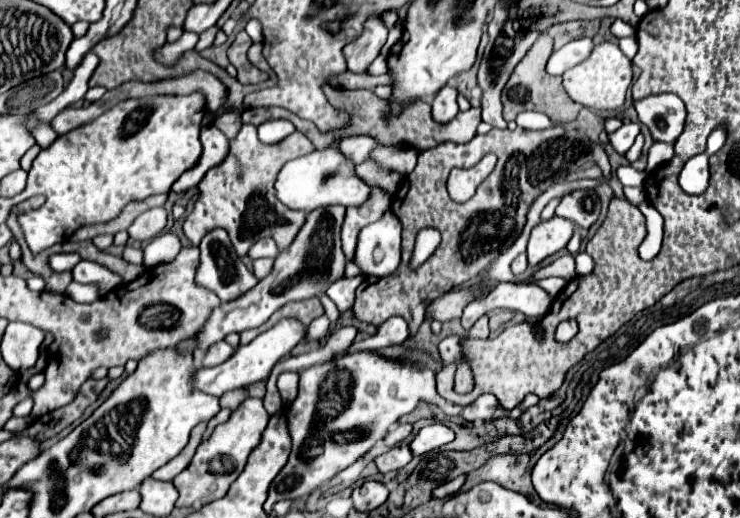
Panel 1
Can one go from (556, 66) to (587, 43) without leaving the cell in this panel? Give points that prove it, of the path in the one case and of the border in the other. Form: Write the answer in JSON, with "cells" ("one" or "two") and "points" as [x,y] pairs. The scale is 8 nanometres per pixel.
{"cells":"one","points":[[570,49]]}

